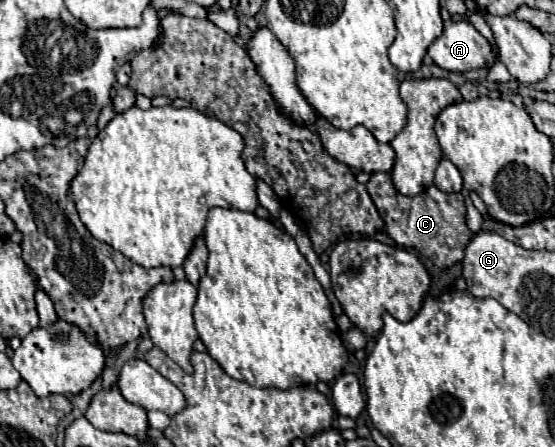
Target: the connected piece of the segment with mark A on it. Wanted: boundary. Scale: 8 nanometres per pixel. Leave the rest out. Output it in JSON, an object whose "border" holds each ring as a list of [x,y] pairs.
{"border":[[[461,19],[445,27],[443,35],[433,41],[429,57],[447,71],[465,73],[471,69],[489,69],[497,53],[471,23]]]}

